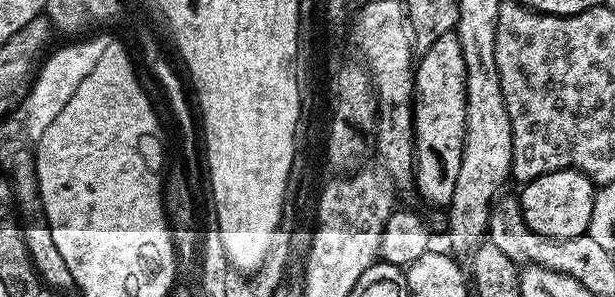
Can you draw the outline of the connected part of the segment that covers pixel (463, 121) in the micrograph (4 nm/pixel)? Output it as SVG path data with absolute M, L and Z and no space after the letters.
M454 31L437 37L427 51L418 56L415 64L415 98L413 100L415 125L415 174L414 190L419 190L435 207L446 208L453 201L453 189L457 189L457 173L463 160L465 129L467 128L467 74L465 53L461 53L461 41Z

